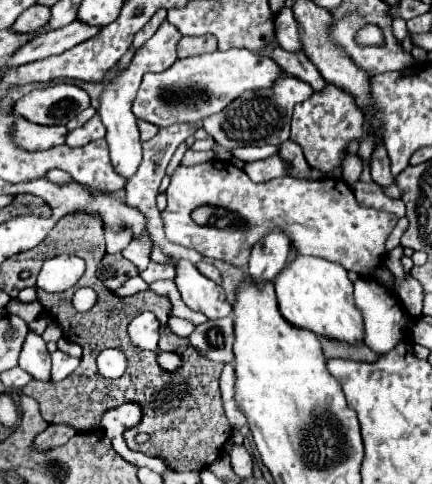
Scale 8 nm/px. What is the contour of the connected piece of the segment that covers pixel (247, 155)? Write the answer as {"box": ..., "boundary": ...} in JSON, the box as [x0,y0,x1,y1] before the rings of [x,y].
{"box":[233,146,279,162],"boundary":[[[245,146],[245,148],[235,148],[233,156],[243,160],[243,162],[253,162],[259,158],[267,158],[271,154],[275,154],[279,148],[277,146],[261,146],[261,148],[253,148],[253,146]]]}

